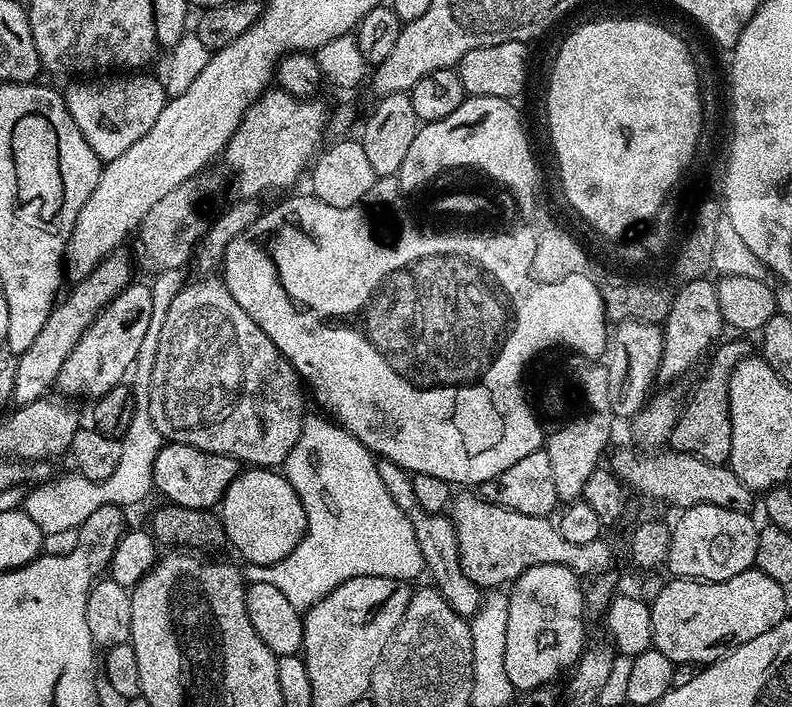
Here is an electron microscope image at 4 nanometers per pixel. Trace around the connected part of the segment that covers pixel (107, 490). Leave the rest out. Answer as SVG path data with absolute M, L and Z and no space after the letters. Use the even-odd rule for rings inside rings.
M175 268L157 273L153 277L154 282L151 281L153 309L150 312L150 324L152 328L146 330L146 334L142 337L142 347L138 349L134 375L130 380L136 409L134 410L134 418L128 427L128 433L122 438L122 458L118 458L118 467L115 468L114 474L110 474L110 478L105 480L86 480L76 474L64 476L61 480L53 478L37 483L33 487L36 489L25 495L22 510L45 536L58 534L62 530L79 530L90 518L90 514L94 514L96 510L107 504L116 504L119 508L128 510L131 509L131 504L140 504L148 495L153 495L154 458L158 458L160 449L164 447L166 441L160 435L158 426L154 426L154 418L150 418L152 371L154 370L154 362L158 358L159 329L166 322L166 313L170 310L170 303L174 302L174 298L178 296L188 282L188 277L185 274L183 269Z

